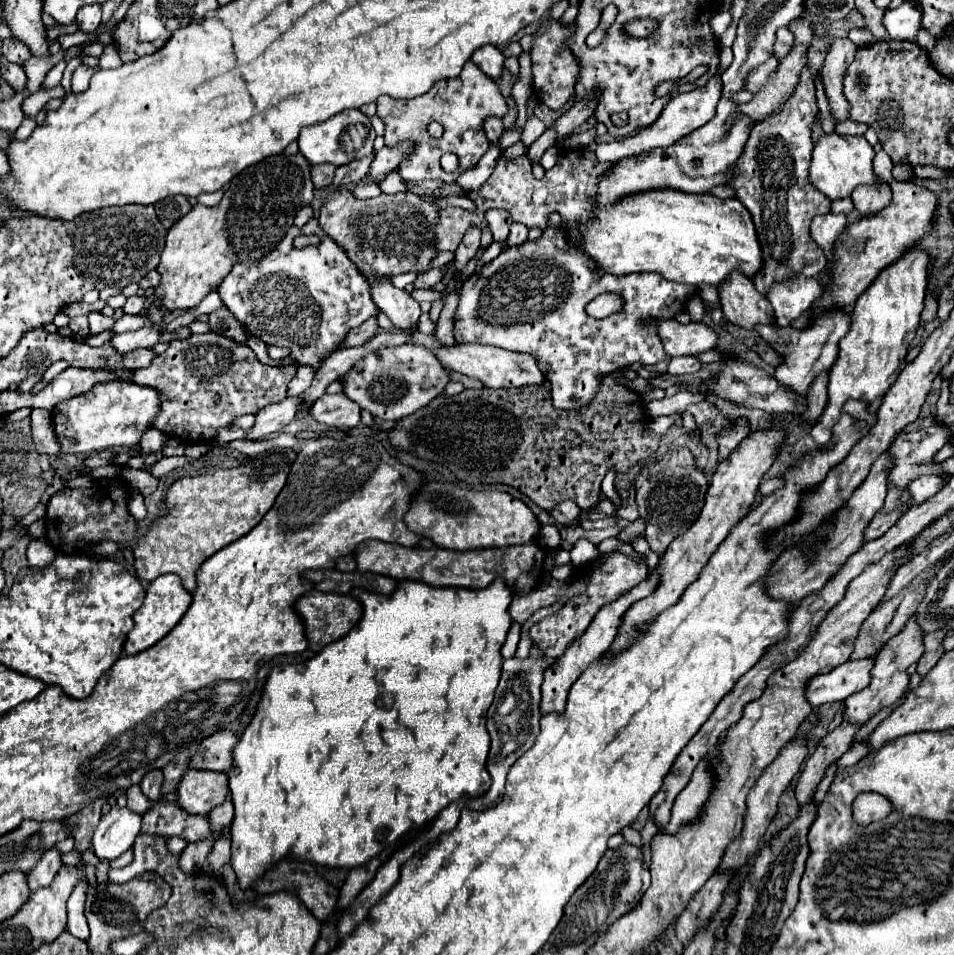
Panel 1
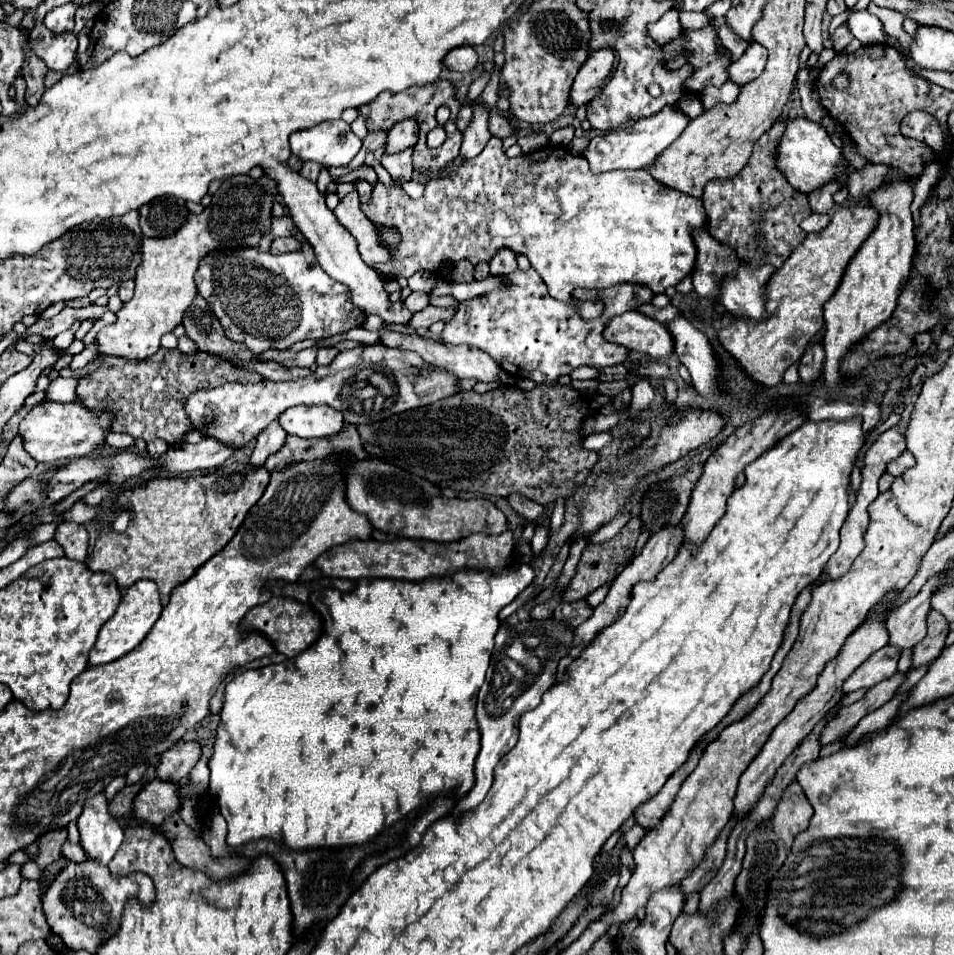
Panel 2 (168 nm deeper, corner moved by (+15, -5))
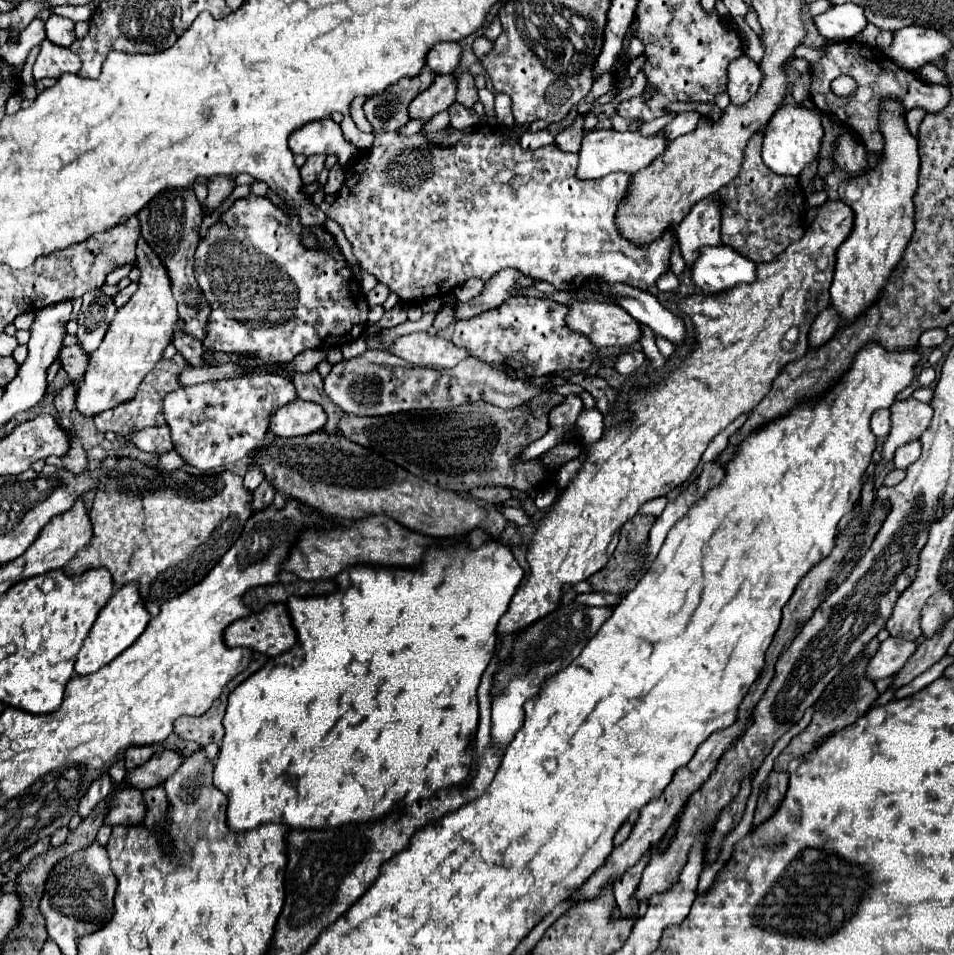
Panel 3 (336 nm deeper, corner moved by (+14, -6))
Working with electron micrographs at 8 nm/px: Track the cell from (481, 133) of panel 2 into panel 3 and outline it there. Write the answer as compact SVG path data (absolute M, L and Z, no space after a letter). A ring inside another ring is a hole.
M456 70L454 72L456 80L458 80L458 92L456 92L456 102L464 104L466 108L472 110L474 102L478 100L478 90L474 86L474 78L470 76L468 70Z

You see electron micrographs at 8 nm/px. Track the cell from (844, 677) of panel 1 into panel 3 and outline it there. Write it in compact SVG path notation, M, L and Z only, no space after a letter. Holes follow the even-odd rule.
M890 636L880 644L880 650L870 660L866 676L870 680L880 680L890 674L896 674L906 664L906 660L916 652L916 646L916 642Z

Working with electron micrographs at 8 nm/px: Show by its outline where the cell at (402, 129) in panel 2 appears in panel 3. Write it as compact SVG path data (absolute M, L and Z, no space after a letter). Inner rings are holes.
M438 74L434 82L424 92L420 92L410 104L410 118L430 120L430 116L446 110L454 102L454 96L456 96L454 74Z

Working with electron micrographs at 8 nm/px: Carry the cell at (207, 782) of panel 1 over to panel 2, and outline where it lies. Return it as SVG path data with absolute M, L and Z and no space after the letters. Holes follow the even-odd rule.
M155 779L143 787L135 797L135 819L161 825L173 811L181 809L181 795L177 783L165 783Z

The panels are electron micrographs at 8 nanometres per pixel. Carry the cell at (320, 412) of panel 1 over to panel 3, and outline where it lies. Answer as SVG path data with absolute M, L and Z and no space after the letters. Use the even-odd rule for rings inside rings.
M300 398L278 408L278 412L270 416L270 432L286 438L312 434L316 430L322 430L324 424L326 424L326 414L322 406L314 402L304 402Z

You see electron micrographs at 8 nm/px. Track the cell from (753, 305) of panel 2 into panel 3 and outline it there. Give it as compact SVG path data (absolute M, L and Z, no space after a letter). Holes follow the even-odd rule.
M726 244L710 246L698 252L694 268L690 268L690 278L702 292L714 294L740 282L754 282L756 264Z

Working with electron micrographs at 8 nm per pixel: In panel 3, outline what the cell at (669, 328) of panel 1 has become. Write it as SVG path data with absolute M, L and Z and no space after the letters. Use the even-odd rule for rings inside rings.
M570 300L568 304L568 316L566 324L574 332L586 336L594 346L632 346L640 340L640 328L638 322L622 310L618 304L612 302L598 302L598 300Z

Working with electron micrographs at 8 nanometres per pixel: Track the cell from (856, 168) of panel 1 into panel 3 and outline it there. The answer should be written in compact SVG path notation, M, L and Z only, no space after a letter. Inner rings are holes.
M784 104L778 108L778 112L774 112L774 116L766 124L762 142L762 162L776 174L798 176L812 160L818 158L822 136L824 130L820 124L820 112Z

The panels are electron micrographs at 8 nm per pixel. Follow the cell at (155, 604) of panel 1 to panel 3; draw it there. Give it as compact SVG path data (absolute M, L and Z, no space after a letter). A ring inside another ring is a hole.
M126 584L122 588L118 588L112 598L106 602L106 606L100 610L98 620L94 622L94 626L90 628L90 634L86 636L80 652L78 652L78 660L76 660L76 674L78 676L86 676L92 674L96 670L100 670L102 666L106 666L108 662L112 662L118 654L122 654L126 648L130 648L136 638L146 630L150 622L150 614L146 612L142 598L138 594L138 584Z

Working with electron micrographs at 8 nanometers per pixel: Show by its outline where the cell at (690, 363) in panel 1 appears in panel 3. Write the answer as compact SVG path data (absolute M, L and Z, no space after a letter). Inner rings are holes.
M624 350L618 358L616 358L616 362L614 362L614 368L620 372L620 374L630 374L630 372L634 372L642 362L644 362L646 358L644 358L644 354L642 352L636 352L636 350Z

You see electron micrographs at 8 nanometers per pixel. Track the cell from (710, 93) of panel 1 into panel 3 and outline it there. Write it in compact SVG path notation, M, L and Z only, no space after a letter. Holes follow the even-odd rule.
M592 130L582 138L580 148L580 164L576 168L576 176L580 180L596 180L610 172L626 172L634 174L646 168L656 156L660 156L666 148L668 140L662 136L640 136L638 132L616 132L616 130Z

